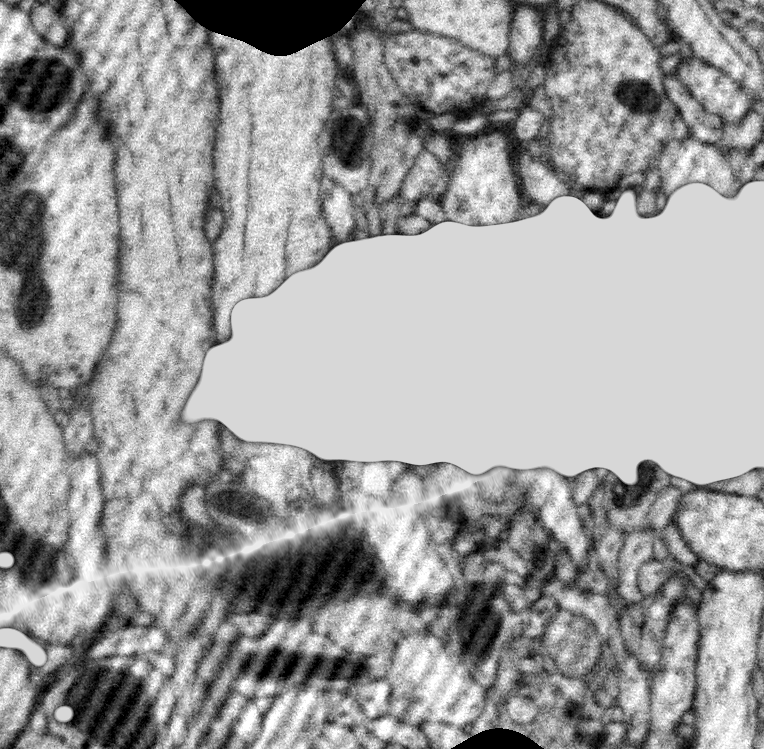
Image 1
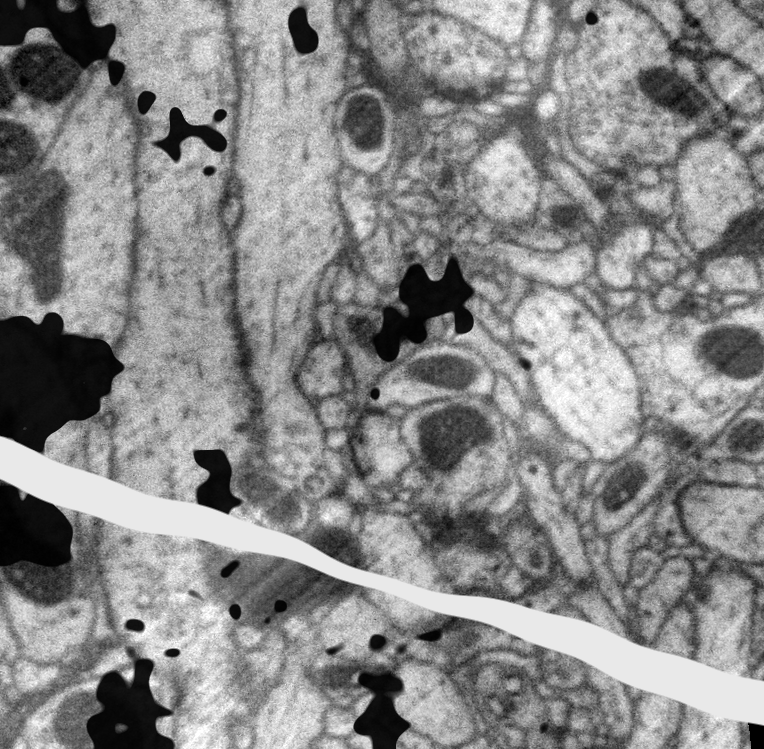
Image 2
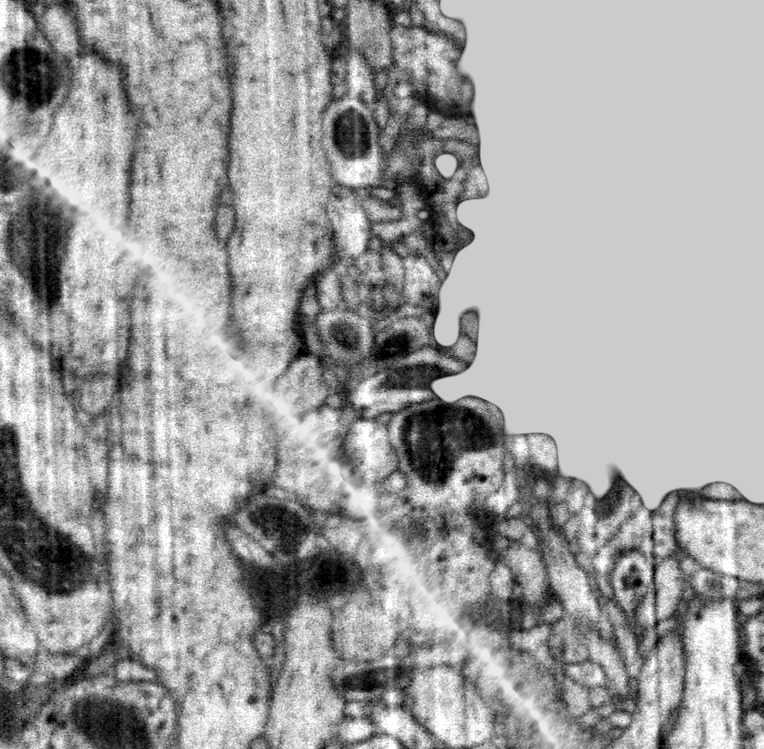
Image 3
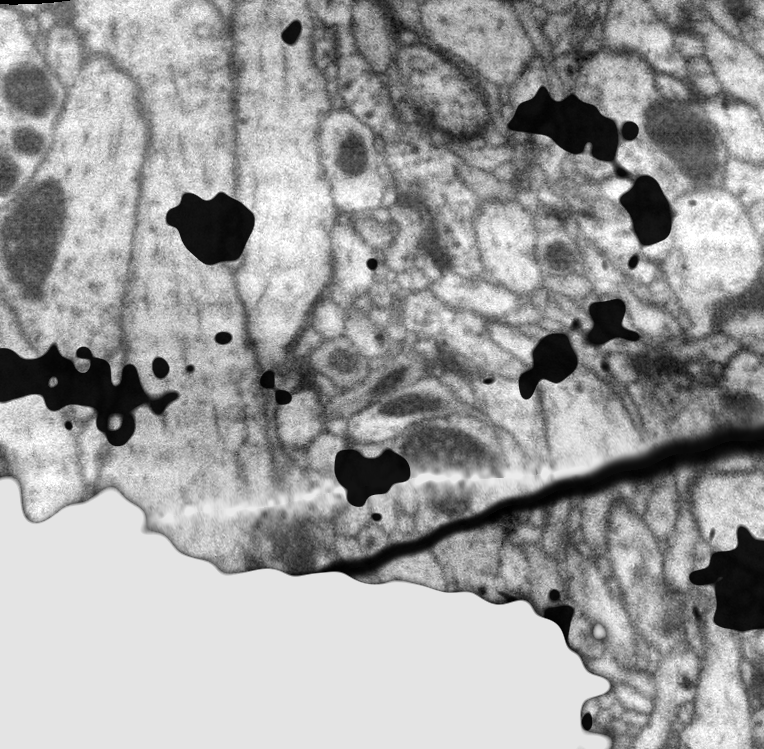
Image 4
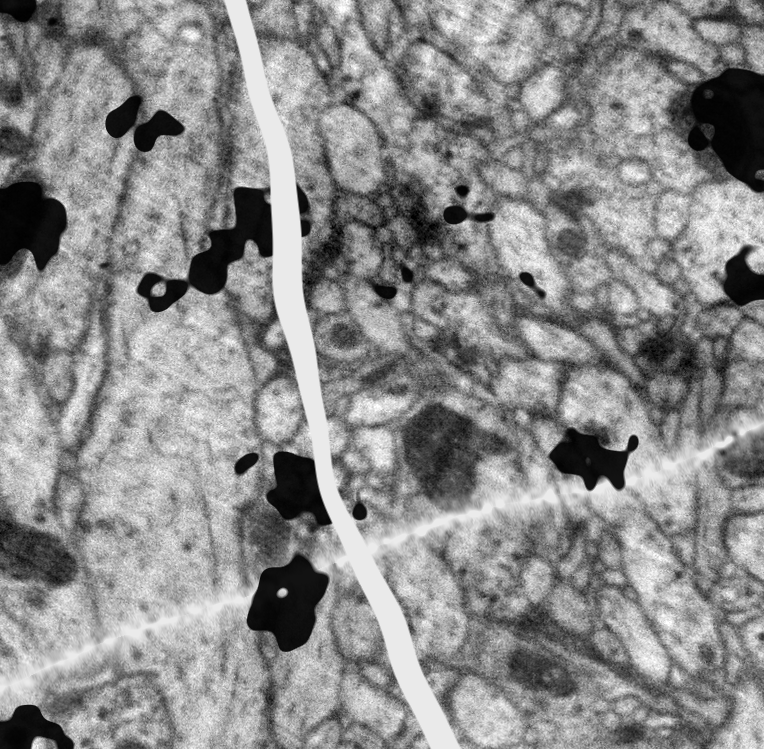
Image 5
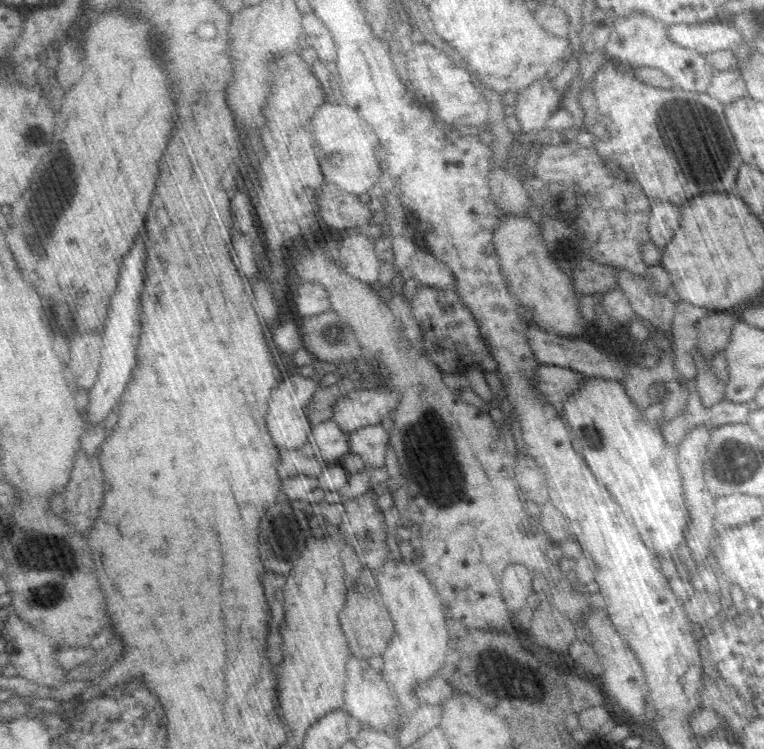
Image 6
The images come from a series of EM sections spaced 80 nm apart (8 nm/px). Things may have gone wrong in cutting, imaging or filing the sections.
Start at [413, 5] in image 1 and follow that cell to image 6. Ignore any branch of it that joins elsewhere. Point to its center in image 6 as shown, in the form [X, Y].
[499, 39]

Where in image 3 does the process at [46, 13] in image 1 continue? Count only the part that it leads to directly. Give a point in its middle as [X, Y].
[59, 25]

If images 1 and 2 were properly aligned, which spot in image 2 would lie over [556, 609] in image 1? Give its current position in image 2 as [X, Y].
[550, 599]

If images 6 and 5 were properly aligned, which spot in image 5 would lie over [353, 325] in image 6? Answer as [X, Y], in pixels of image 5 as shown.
[357, 324]

